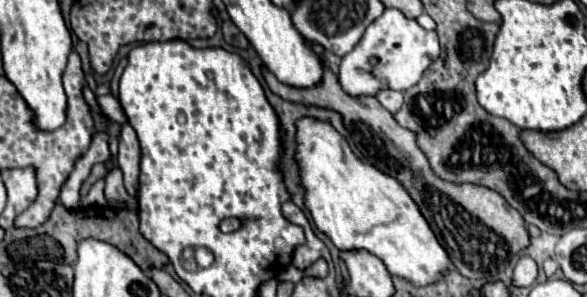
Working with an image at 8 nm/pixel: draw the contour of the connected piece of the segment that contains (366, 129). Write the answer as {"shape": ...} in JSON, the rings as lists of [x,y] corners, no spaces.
{"shape":[[[305,40],[307,42],[307,46],[321,58],[321,62],[323,62],[323,70],[325,70],[325,74],[323,74],[323,78],[321,78],[321,82],[317,82],[317,86],[309,86],[309,88],[293,88],[293,86],[287,86],[287,84],[283,84],[283,82],[279,82],[277,78],[275,78],[275,74],[271,72],[271,70],[267,70],[267,66],[263,64],[261,66],[261,74],[263,74],[263,78],[265,78],[265,82],[267,82],[267,86],[269,86],[269,90],[271,92],[275,92],[277,96],[281,96],[281,98],[285,98],[285,100],[291,100],[291,102],[301,102],[301,104],[315,104],[315,106],[323,106],[323,108],[331,108],[331,110],[337,110],[339,114],[343,114],[343,120],[345,120],[345,126],[347,126],[347,130],[355,136],[355,144],[361,148],[361,152],[363,152],[363,160],[367,160],[367,162],[371,162],[373,166],[377,166],[381,172],[385,172],[385,174],[391,174],[393,178],[397,178],[405,188],[407,188],[407,192],[411,194],[411,198],[417,202],[417,206],[419,206],[419,210],[421,210],[421,214],[427,218],[427,222],[429,222],[429,226],[431,226],[431,230],[435,232],[435,236],[437,236],[437,240],[439,240],[439,244],[445,248],[445,252],[449,254],[449,258],[451,258],[451,262],[455,264],[455,268],[463,274],[463,276],[467,276],[467,278],[481,278],[481,280],[491,280],[491,278],[497,278],[497,274],[501,272],[501,270],[505,270],[505,266],[509,264],[509,260],[511,260],[511,256],[515,256],[517,252],[521,252],[523,248],[527,248],[531,242],[529,242],[529,232],[527,232],[527,224],[525,224],[525,220],[521,218],[521,214],[513,208],[513,206],[509,206],[507,204],[507,200],[501,196],[501,194],[497,194],[497,192],[493,192],[493,190],[489,190],[489,188],[483,188],[483,186],[473,186],[473,184],[451,184],[451,182],[445,182],[445,180],[441,180],[441,178],[437,178],[431,170],[429,170],[429,164],[427,164],[427,158],[423,156],[423,152],[417,148],[417,144],[415,144],[415,134],[413,132],[409,132],[409,130],[405,130],[405,128],[401,128],[397,122],[395,122],[395,118],[377,102],[377,98],[375,96],[361,96],[361,98],[353,98],[351,94],[345,94],[345,90],[341,90],[341,84],[337,82],[337,76],[329,70],[329,66],[325,64],[325,60],[323,60],[323,48],[321,46],[317,46],[315,42],[309,42],[309,40]]]}

